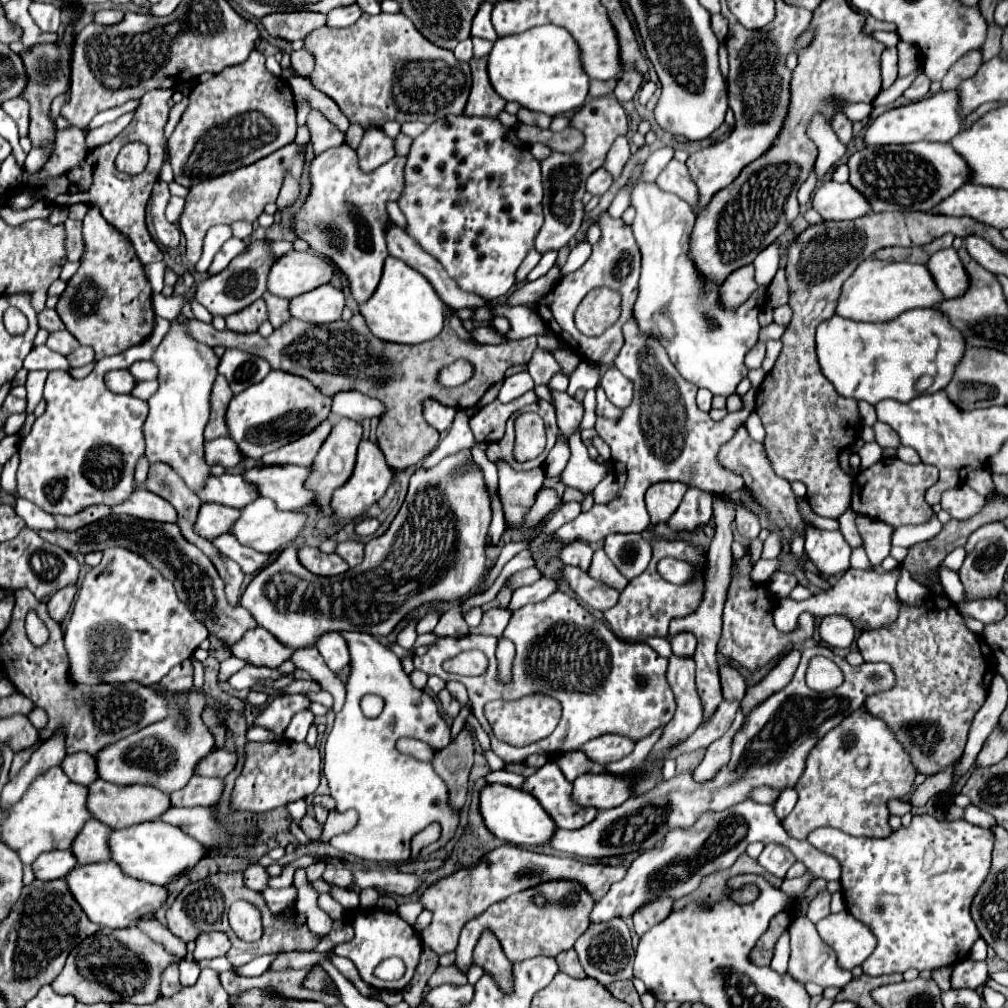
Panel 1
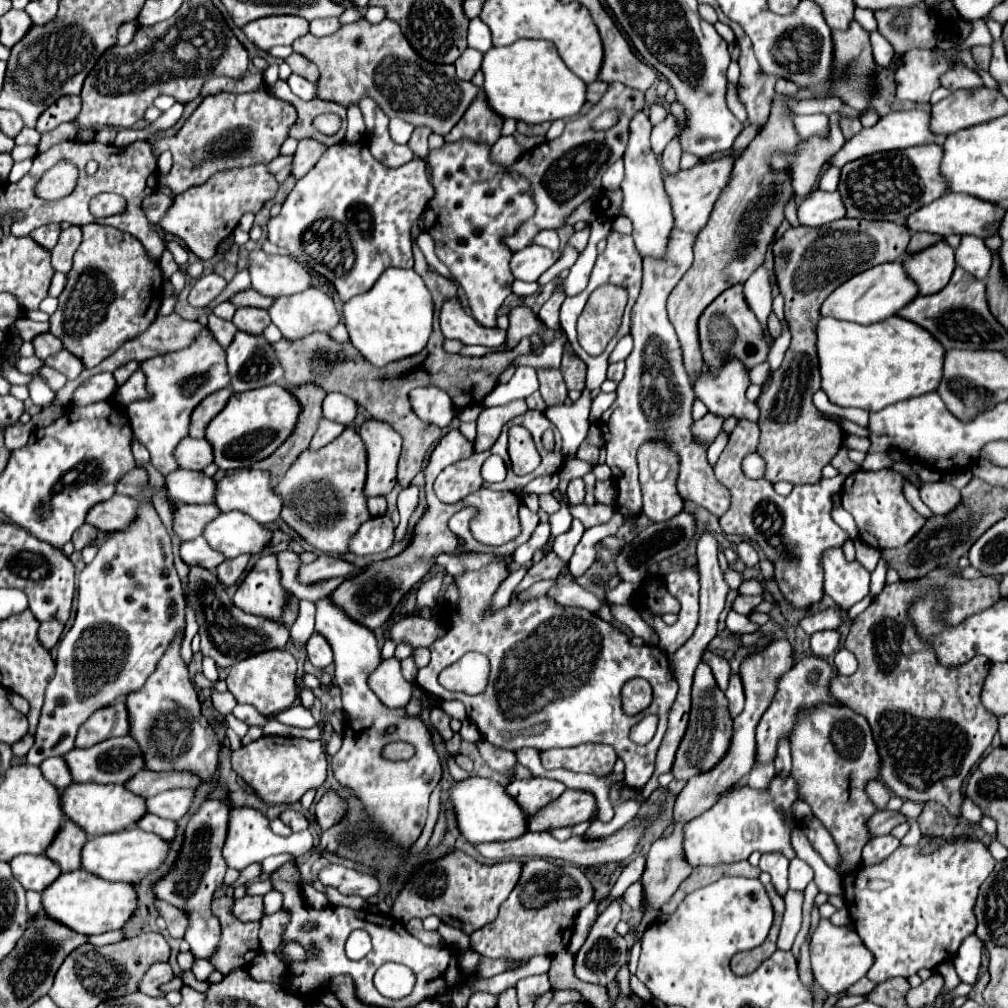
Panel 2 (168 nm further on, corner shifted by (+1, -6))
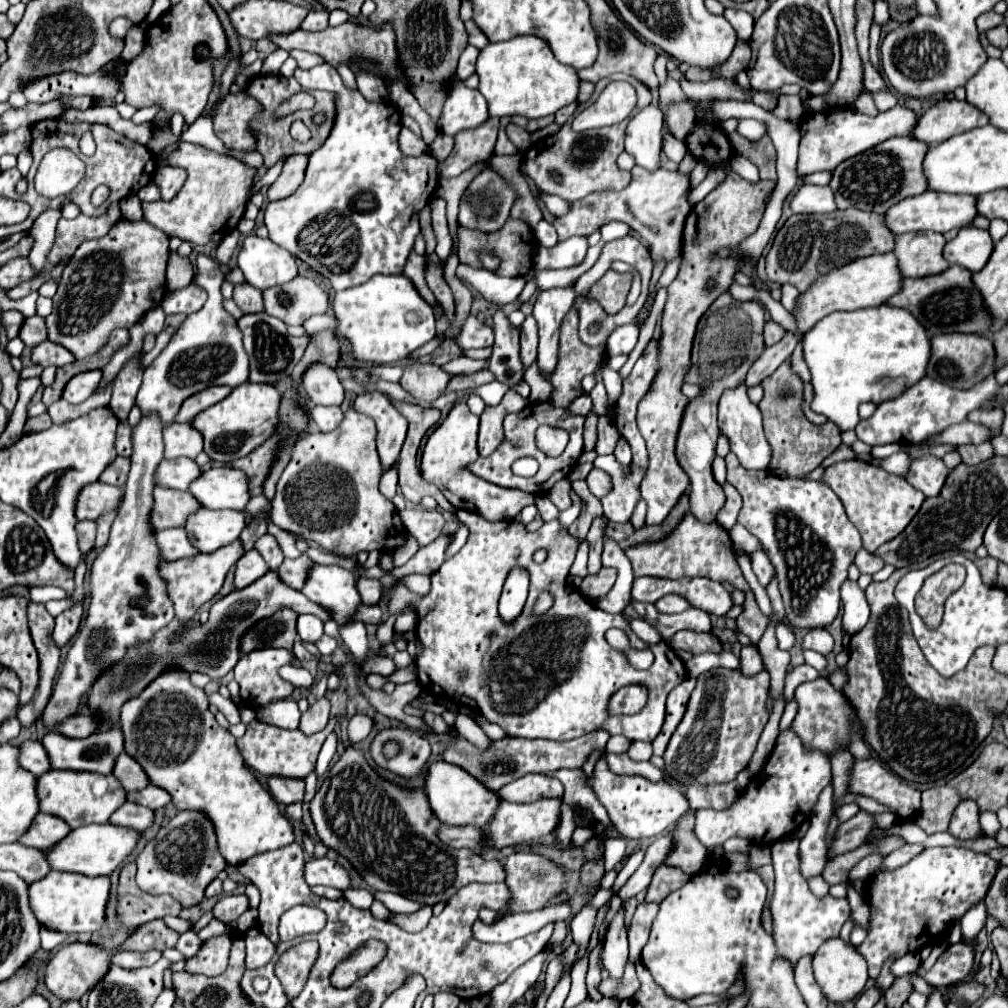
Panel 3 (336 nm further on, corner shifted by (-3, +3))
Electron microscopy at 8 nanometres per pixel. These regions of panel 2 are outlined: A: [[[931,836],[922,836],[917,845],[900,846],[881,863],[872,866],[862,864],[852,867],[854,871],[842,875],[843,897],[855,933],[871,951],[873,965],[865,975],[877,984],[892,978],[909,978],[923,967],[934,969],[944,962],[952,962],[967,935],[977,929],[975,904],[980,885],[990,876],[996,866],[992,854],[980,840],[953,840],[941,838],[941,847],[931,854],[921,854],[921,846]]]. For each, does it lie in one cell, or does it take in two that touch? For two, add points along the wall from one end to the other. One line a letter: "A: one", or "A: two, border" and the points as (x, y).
A: one

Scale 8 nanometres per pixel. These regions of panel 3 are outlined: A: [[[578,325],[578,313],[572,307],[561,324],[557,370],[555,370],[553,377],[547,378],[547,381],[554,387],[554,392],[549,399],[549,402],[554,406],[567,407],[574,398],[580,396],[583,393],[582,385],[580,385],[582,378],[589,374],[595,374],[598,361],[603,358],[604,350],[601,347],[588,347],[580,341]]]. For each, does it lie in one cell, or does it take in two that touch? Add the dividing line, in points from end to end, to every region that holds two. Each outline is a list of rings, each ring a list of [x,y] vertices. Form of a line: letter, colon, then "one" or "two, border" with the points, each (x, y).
A: one

